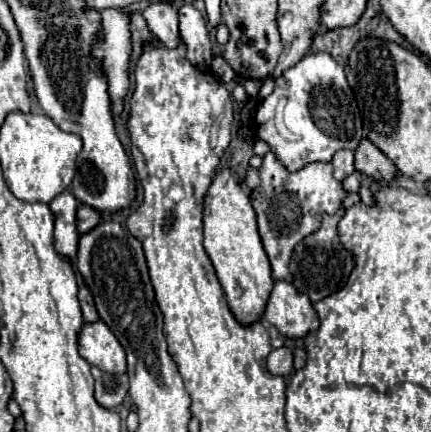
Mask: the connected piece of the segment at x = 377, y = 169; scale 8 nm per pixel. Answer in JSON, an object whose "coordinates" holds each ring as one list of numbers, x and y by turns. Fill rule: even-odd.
{"coordinates":[[363,139,355,151,355,167,373,181,397,179,397,167,369,139]]}

